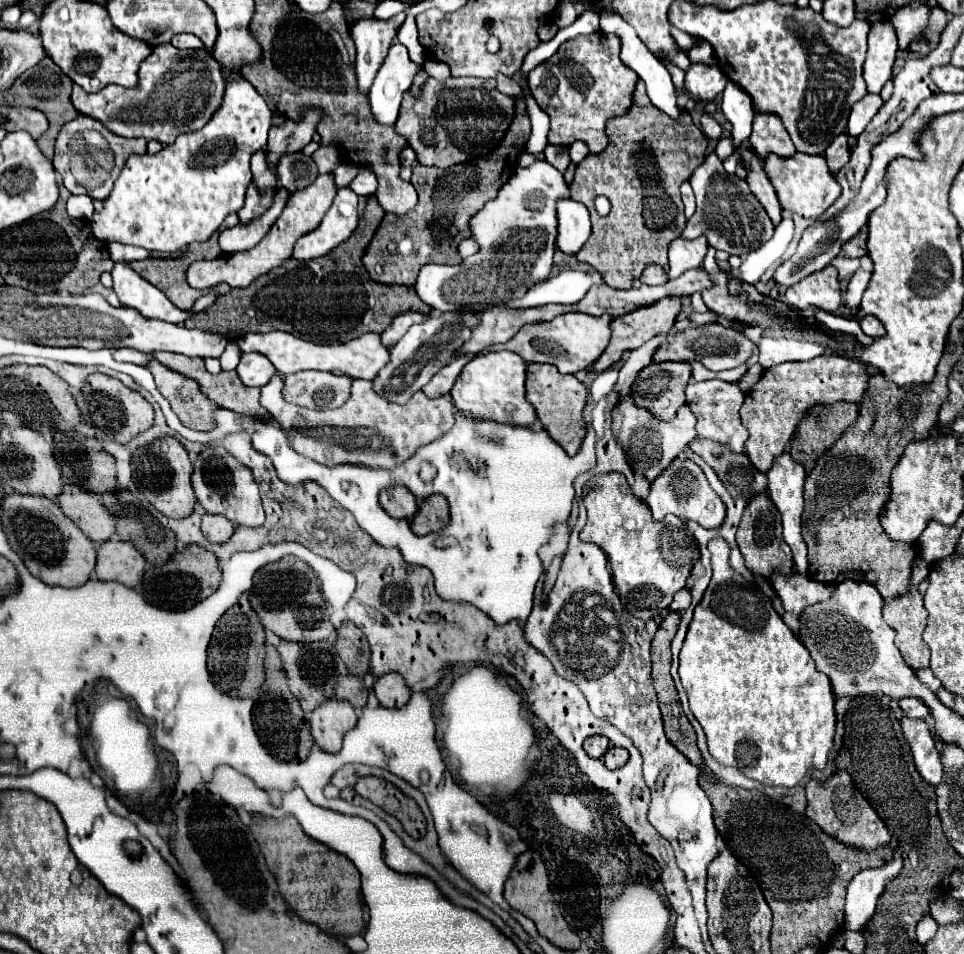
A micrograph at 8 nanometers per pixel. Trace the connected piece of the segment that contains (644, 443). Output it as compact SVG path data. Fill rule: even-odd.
M625 397L615 409L613 409L613 423L611 423L611 431L615 435L615 439L621 443L627 463L631 465L633 473L643 475L647 481L655 481L657 475L661 475L663 469L669 467L669 463L691 443L691 439L697 437L695 433L695 415L691 413L691 409L687 405L683 405L679 409L679 413L675 415L673 421L665 423L655 419L649 411L639 409L633 405L631 397Z

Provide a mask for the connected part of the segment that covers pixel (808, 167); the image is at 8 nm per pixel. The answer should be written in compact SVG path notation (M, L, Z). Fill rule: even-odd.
M797 153L791 159L775 159L775 155L771 155L771 159L767 159L767 163L763 163L771 183L775 185L777 197L783 205L783 209L797 213L801 217L809 217L809 219L819 219L819 215L841 195L841 187L835 181L835 175L831 175L823 155L807 155L803 157L803 153Z

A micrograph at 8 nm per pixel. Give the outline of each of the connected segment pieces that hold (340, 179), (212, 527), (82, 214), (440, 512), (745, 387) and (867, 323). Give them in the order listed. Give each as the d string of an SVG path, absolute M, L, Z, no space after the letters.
M341 163L337 169L333 169L333 177L335 177L337 187L347 187L355 179L357 171L359 171L359 167L351 165L351 163Z
M203 515L201 529L211 543L227 543L235 533L235 525L223 515Z
M71 195L67 201L67 213L75 219L89 219L93 215L93 201L87 195Z
M429 495L419 503L419 511L411 521L411 531L415 535L441 531L447 525L447 519L449 519L447 499L441 499L441 495Z
M751 363L749 369L743 373L743 377L739 379L739 387L741 387L741 391L743 391L743 393L749 393L751 387L759 381L761 373L763 373L763 367L761 367L759 363Z
M873 315L863 317L863 319L859 321L859 325L861 325L863 333L869 335L869 337L883 337L883 335L885 335L885 327L883 327L883 323L879 323L879 319L875 319Z

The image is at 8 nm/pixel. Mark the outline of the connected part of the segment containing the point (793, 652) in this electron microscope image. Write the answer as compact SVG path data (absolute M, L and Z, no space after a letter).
M711 539L709 551L713 577L695 607L679 653L679 677L687 691L689 707L707 735L709 753L721 765L737 767L745 777L763 785L795 787L809 767L823 769L827 765L835 735L831 683L827 675L815 671L807 649L777 615L771 599L729 565L731 547L723 539Z

